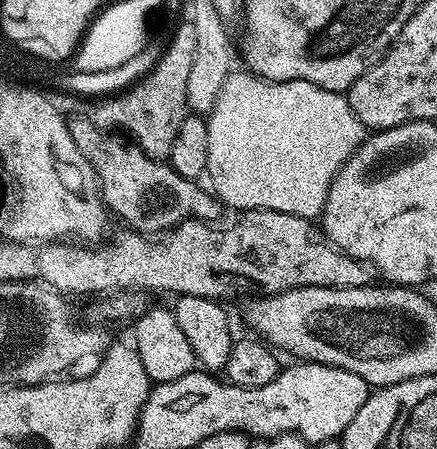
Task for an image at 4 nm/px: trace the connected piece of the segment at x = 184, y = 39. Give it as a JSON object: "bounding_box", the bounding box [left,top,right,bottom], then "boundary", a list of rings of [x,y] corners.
{"bounding_box":[91,22,195,161],"boundary":[[[191,22],[181,24],[173,32],[165,53],[144,77],[136,84],[102,99],[91,112],[95,126],[106,130],[120,130],[133,143],[145,151],[147,158],[168,161],[171,146],[175,143],[175,133],[179,122],[187,115],[187,78],[195,58],[195,26]]]}

